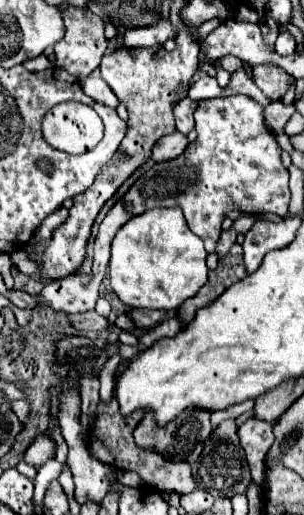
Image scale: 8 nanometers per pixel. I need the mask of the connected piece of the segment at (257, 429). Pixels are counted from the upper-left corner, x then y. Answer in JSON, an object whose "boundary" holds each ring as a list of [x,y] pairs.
{"boundary":[[[248,419],[240,429],[238,429],[240,445],[246,453],[250,471],[252,471],[252,481],[264,489],[266,485],[266,471],[264,471],[264,459],[268,453],[268,447],[272,445],[272,425],[258,421],[258,419]]]}

